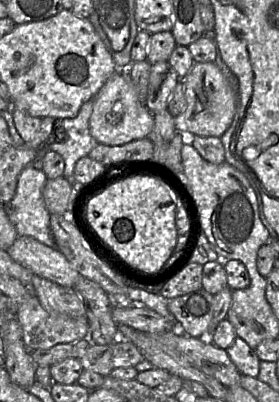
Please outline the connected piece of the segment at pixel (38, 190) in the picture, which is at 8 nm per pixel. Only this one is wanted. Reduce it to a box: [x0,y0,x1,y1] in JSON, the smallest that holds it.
[3,166,56,248]

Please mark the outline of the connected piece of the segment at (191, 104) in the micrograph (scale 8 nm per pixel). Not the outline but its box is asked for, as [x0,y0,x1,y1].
[174,62,239,138]

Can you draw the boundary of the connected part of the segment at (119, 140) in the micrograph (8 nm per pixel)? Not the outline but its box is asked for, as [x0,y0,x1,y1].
[89,67,154,146]

